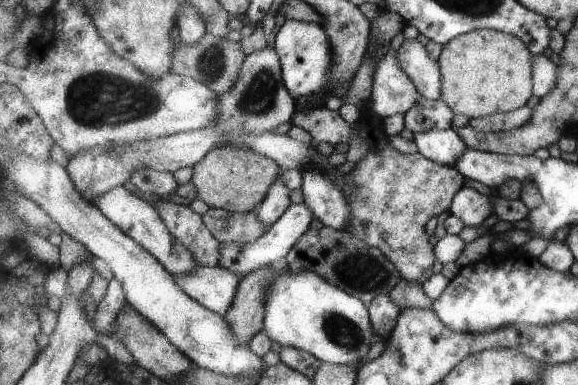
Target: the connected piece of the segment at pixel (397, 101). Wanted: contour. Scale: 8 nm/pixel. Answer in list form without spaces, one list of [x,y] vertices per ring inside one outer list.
[[[400,31],[390,42],[389,52],[378,63],[373,76],[369,100],[374,113],[383,119],[397,113],[405,115],[422,96],[411,76],[397,60],[404,41],[405,34]]]

